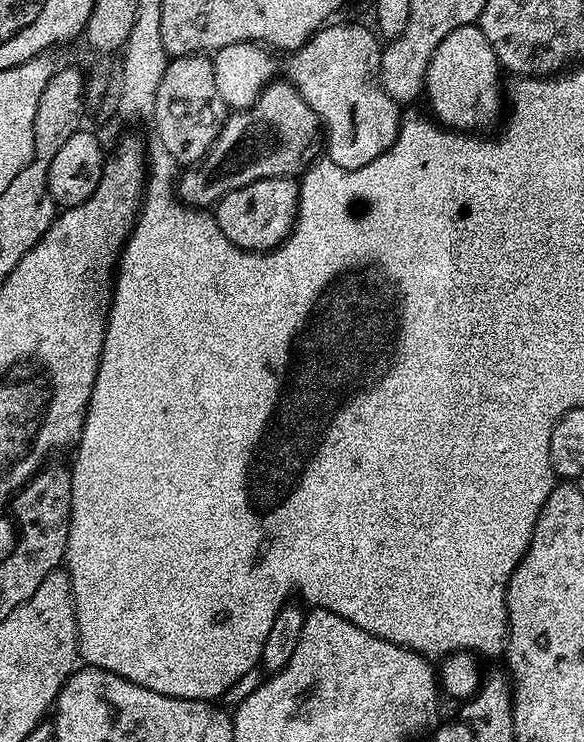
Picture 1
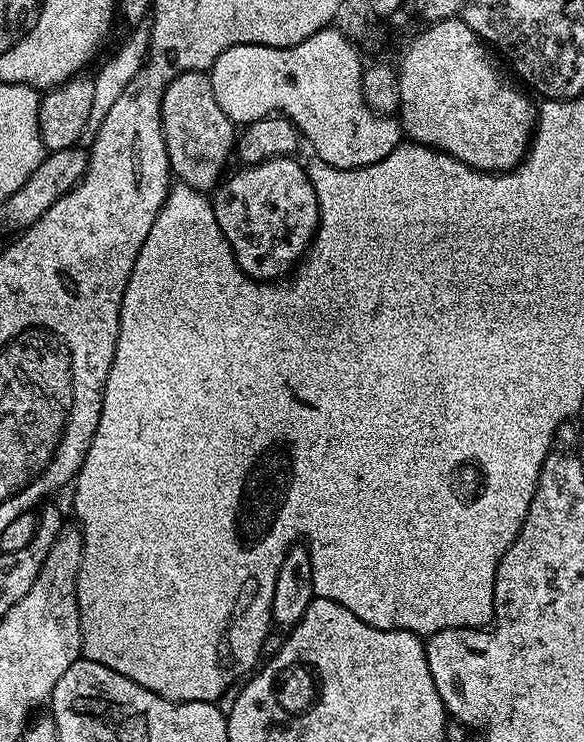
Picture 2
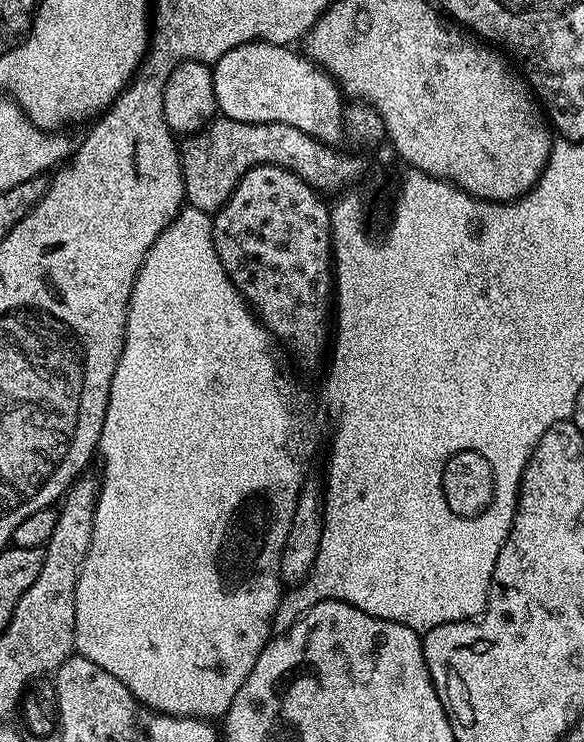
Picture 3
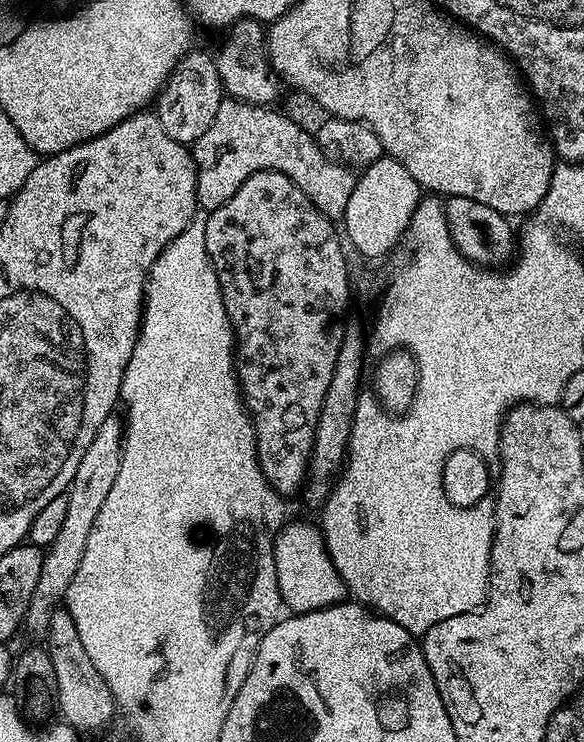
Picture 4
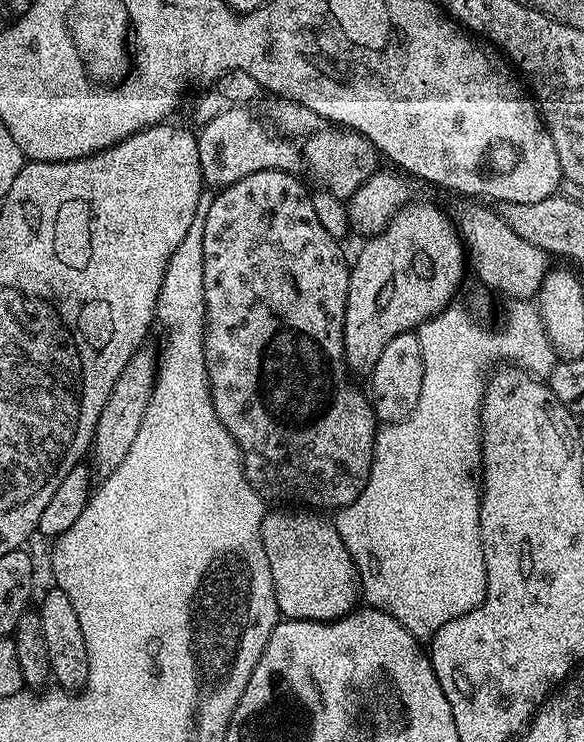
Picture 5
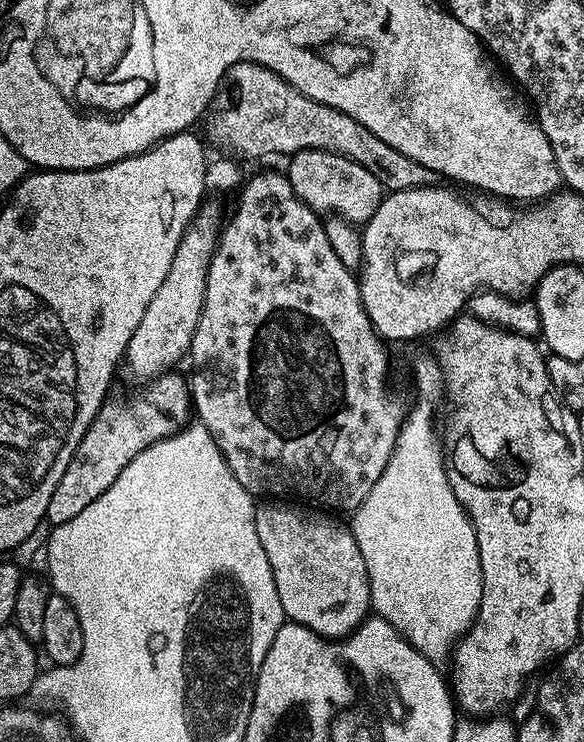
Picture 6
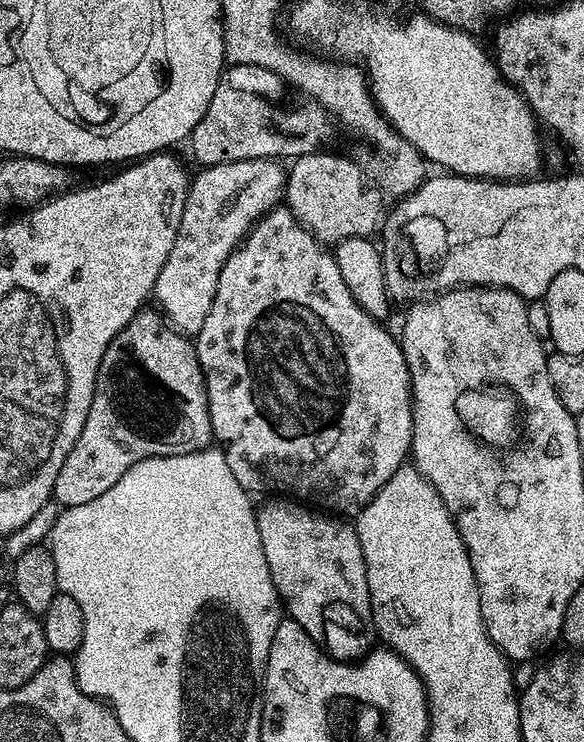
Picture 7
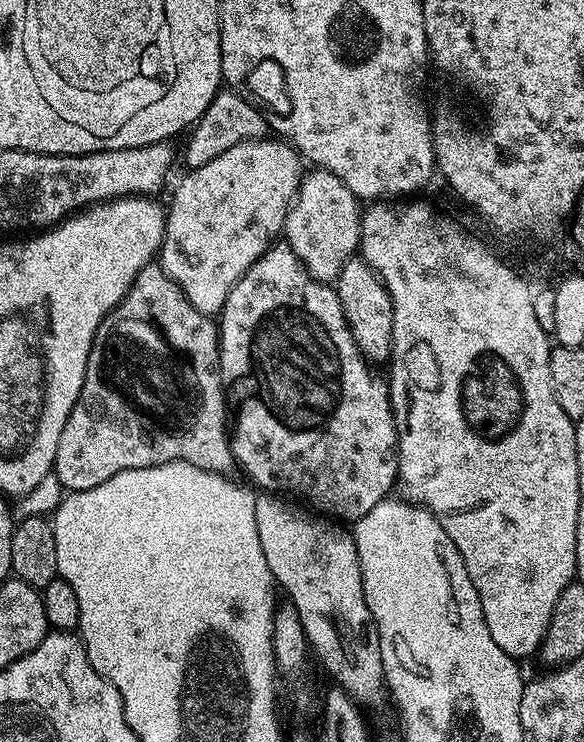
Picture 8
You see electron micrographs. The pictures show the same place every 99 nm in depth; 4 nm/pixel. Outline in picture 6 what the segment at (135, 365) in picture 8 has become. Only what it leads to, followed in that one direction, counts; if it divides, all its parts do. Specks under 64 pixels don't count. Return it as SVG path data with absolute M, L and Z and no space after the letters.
M179 371L163 372L155 380L149 380L137 396L129 400L105 399L98 414L90 422L82 442L78 442L78 450L70 458L70 466L66 466L66 474L54 486L54 494L50 494L50 506L46 517L49 525L70 522L77 514L82 514L94 498L106 494L110 486L130 466L139 452L157 444L167 436L174 435L193 419L192 389L189 381L179 376Z

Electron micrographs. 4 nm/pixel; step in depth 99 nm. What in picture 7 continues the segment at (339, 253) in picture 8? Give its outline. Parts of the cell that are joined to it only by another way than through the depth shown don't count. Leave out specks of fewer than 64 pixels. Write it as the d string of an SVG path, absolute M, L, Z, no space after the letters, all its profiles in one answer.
M317 150L315 152L311 152L310 154L306 154L305 156L295 157L291 161L292 169L289 167L286 172L286 183L284 186L284 195L283 199L286 201L286 206L289 208L292 213L298 218L298 222L304 227L306 230L310 230L313 236L316 237L317 240L320 241L321 244L325 246L335 246L339 240L345 240L346 238L350 238L351 236L366 236L371 237L373 235L372 231L377 231L378 225L382 220L382 212L380 216L380 196L382 197L382 192L379 187L371 179L368 180L364 177L364 172L359 168L358 165L355 164L352 160L347 160L344 156L335 156L332 152L326 152L330 150Z

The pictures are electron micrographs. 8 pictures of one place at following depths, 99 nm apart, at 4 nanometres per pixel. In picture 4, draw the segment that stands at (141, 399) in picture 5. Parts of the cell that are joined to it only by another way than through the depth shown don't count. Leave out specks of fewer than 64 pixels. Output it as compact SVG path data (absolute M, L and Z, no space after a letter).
M110 415L106 422L102 422L102 426L98 426L94 442L86 446L86 454L82 454L82 462L78 462L78 470L74 470L74 478L68 483L66 519L62 522L62 530L58 530L58 538L54 538L54 542L44 552L38 586L30 598L26 628L32 632L47 633L53 612L61 607L67 597L70 582L82 562L82 554L86 554L86 542L90 538L90 530L94 530L98 510L102 510L102 502L106 502L114 481L118 479L118 470L122 470L126 424L118 416Z

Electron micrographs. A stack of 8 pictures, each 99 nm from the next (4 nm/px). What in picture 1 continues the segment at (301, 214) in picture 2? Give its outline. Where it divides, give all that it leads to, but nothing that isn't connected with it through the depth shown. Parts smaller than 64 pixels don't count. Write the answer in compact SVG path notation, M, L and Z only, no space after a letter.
M279 176L278 178L262 178L242 186L238 190L230 190L214 205L214 215L222 234L230 238L239 248L249 250L267 250L283 244L296 224L296 212L300 208L300 185L293 177Z

